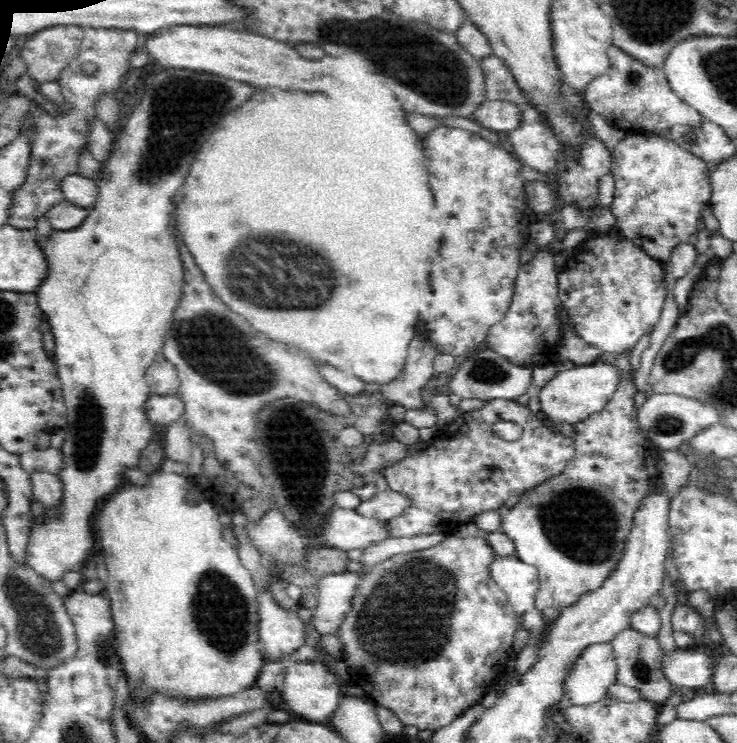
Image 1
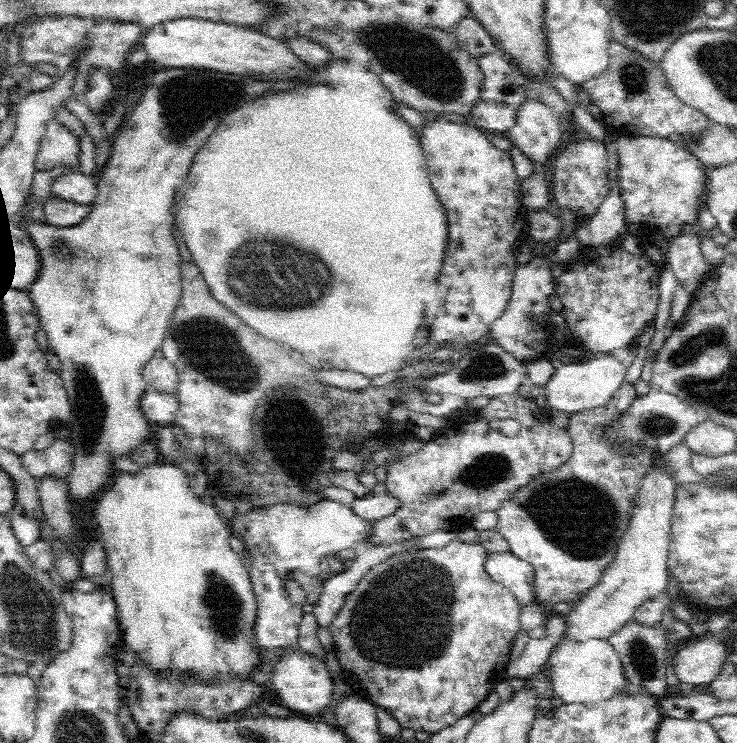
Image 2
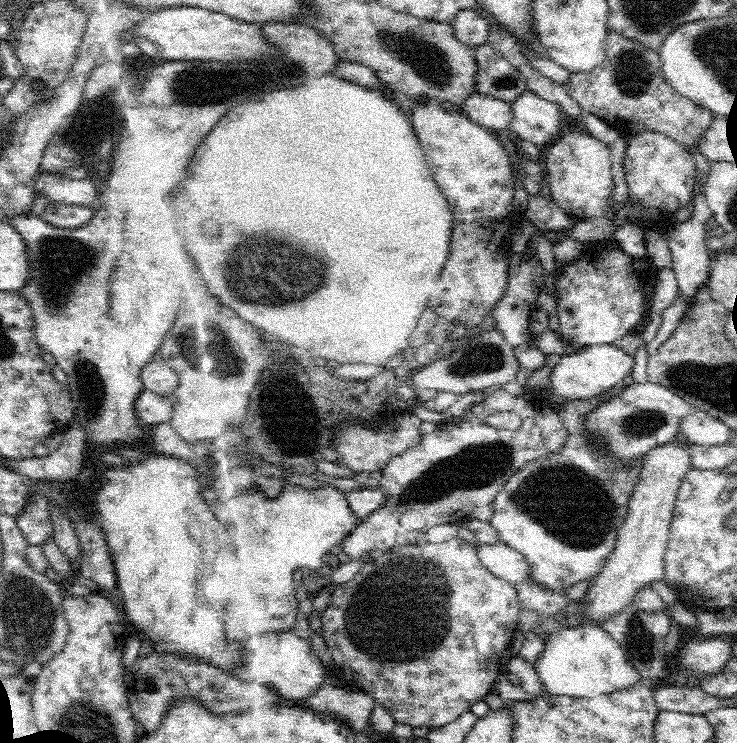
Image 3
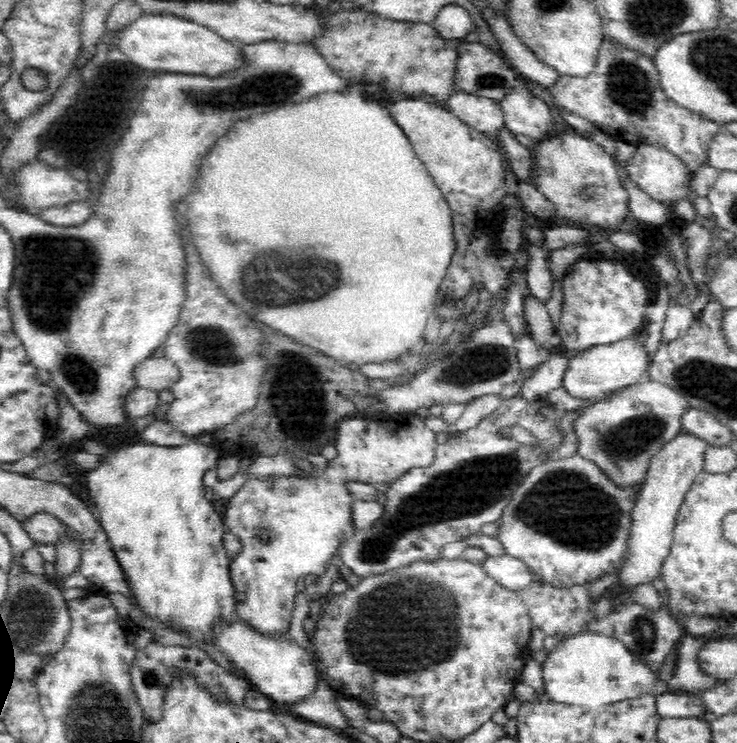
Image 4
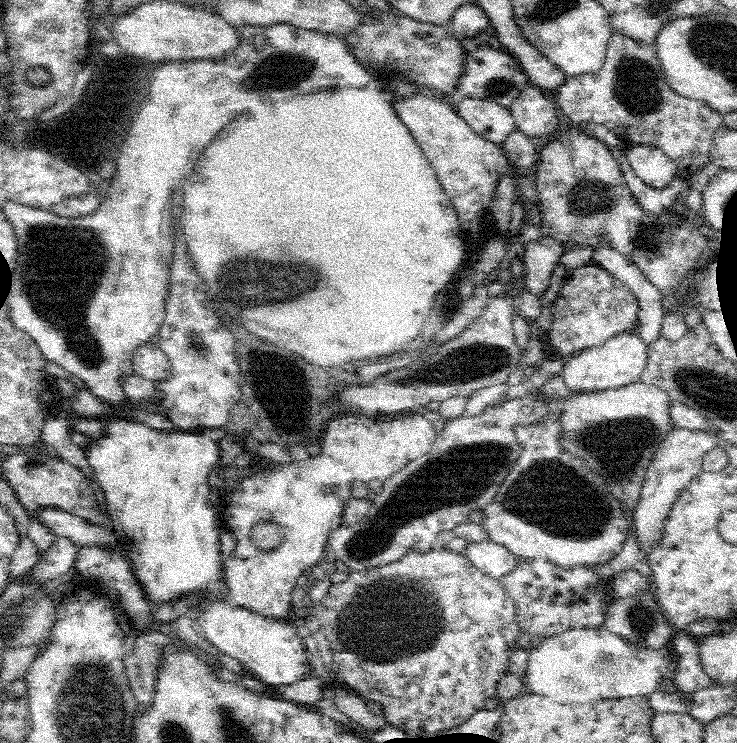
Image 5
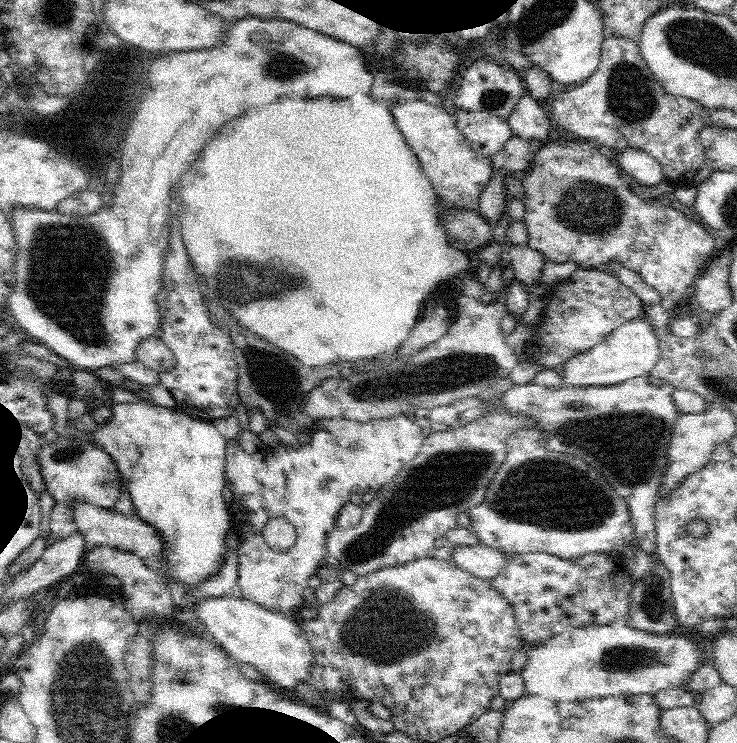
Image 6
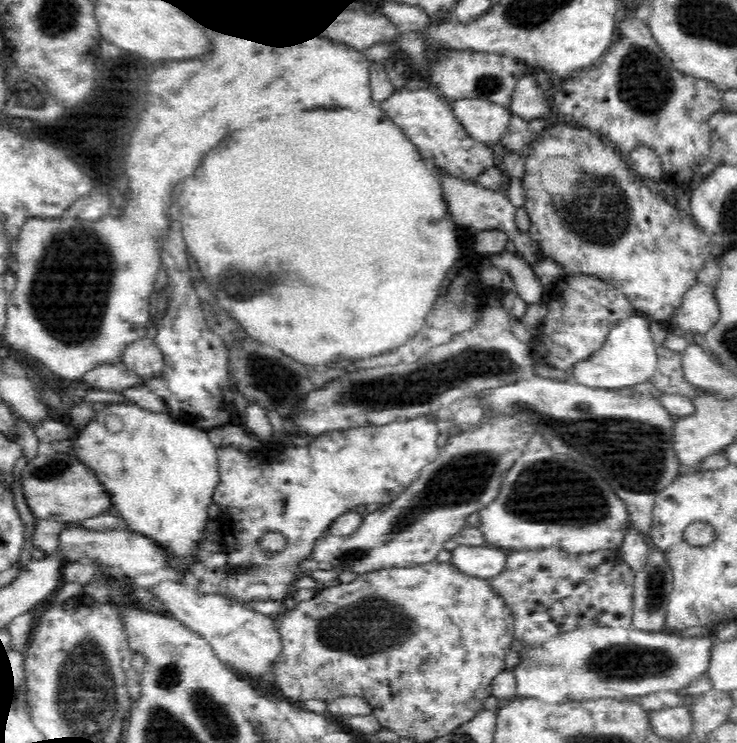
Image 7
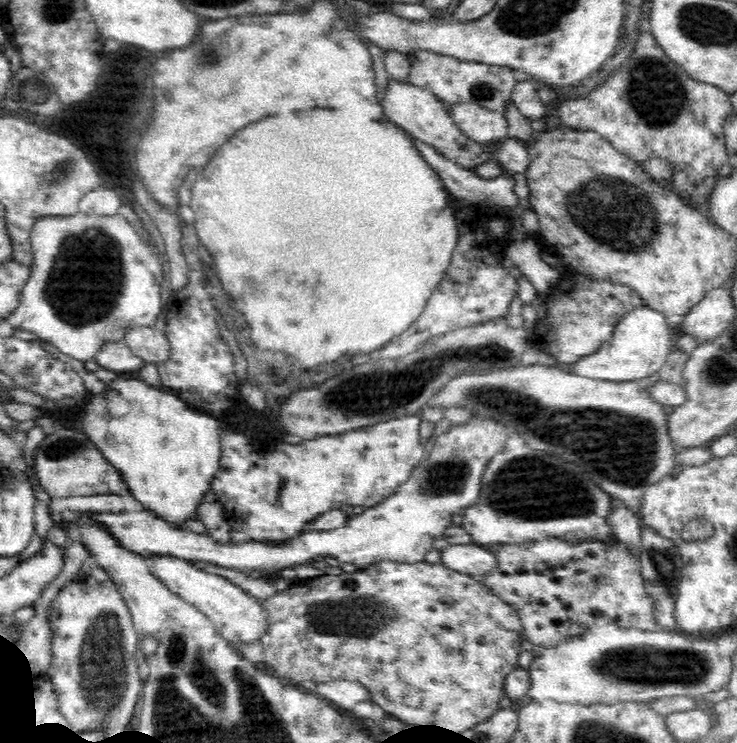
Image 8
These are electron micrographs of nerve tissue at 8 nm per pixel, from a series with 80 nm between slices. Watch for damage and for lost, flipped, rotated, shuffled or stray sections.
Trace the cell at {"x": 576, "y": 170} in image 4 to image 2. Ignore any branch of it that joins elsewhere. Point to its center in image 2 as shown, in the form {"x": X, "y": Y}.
{"x": 580, "y": 185}

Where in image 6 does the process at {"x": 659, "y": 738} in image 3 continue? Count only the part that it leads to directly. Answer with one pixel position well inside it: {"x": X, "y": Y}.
{"x": 688, "y": 727}

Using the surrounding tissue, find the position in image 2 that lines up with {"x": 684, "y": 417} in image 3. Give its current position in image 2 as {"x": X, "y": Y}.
{"x": 685, "y": 423}

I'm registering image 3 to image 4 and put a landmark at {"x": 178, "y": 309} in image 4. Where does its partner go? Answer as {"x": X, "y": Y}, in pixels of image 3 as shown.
{"x": 171, "y": 311}

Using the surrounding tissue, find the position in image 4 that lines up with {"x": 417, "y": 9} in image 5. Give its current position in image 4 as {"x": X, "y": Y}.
{"x": 400, "y": 8}

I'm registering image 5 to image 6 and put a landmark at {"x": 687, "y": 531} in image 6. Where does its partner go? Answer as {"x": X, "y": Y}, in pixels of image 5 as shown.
{"x": 674, "y": 540}

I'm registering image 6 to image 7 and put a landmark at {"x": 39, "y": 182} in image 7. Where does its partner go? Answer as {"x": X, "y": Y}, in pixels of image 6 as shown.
{"x": 34, "y": 177}

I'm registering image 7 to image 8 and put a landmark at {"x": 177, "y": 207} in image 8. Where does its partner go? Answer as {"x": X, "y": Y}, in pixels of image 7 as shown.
{"x": 164, "y": 208}

